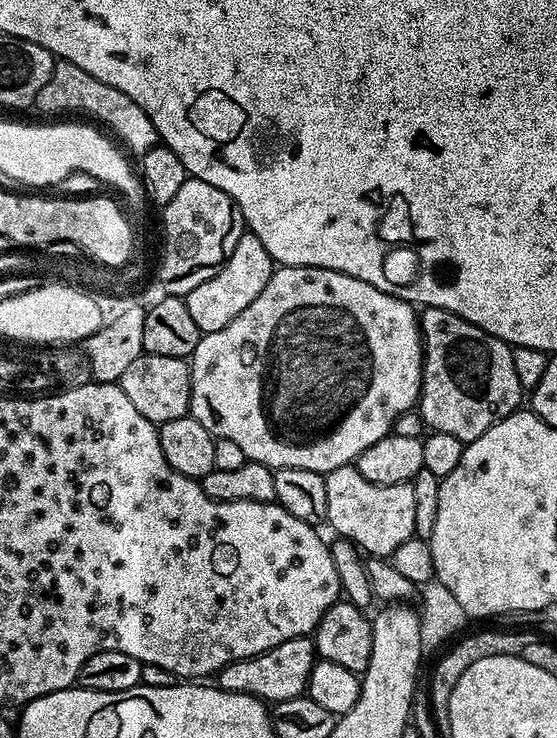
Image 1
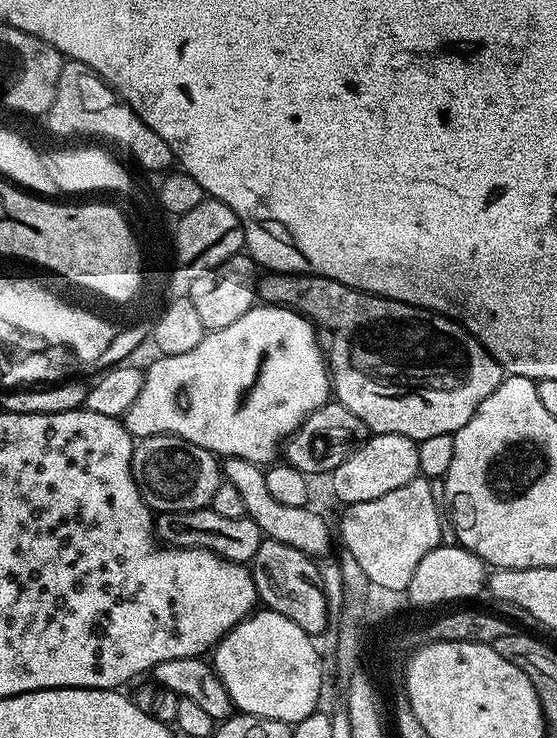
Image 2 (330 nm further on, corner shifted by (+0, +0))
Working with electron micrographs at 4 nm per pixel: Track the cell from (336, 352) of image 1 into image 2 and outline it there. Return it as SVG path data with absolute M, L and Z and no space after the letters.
M253 306L246 310L248 320L238 318L230 326L212 330L194 350L181 356L155 357L156 364L147 365L146 378L134 406L122 417L133 438L146 436L181 436L195 444L203 444L207 452L227 454L268 466L277 459L284 443L280 436L280 372L276 370L276 350L270 338L270 320Z

